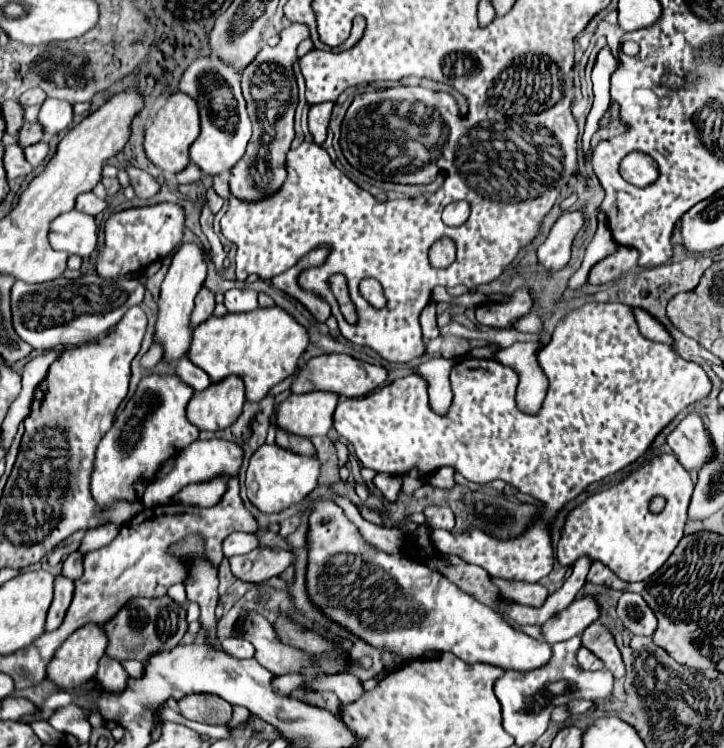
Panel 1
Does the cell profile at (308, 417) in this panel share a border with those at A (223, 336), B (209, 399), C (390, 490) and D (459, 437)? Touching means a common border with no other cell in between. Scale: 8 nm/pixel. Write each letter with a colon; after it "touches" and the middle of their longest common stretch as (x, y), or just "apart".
A: apart
B: apart
C: apart
D: touches (333, 413)

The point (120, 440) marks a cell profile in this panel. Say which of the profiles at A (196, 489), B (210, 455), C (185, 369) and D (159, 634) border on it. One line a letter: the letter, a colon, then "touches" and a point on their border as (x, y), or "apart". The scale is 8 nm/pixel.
A: apart
B: touches (185, 447)
C: touches (185, 381)
D: apart

